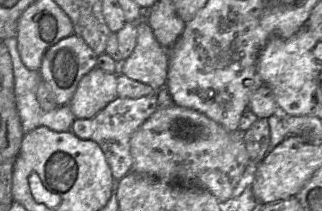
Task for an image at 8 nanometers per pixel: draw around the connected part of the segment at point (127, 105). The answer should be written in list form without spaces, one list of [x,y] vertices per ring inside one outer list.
[[[156,95],[141,98],[117,97],[90,119],[75,119],[71,132],[83,140],[92,140],[102,149],[113,178],[119,181],[132,171],[130,139],[135,131],[157,110]]]

